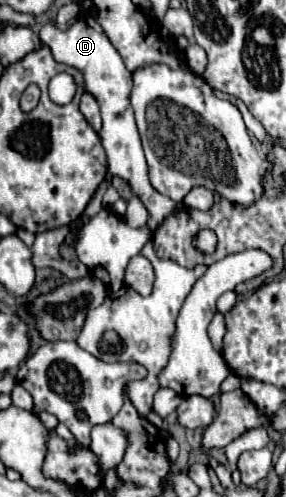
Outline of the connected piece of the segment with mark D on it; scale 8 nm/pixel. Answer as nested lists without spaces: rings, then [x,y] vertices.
[[[81,17],[65,31],[59,31],[53,23],[49,23],[41,29],[39,37],[41,37],[43,45],[47,45],[51,49],[55,61],[71,65],[71,67],[75,67],[83,73],[87,93],[91,93],[99,101],[99,107],[101,107],[103,127],[99,131],[99,137],[101,137],[101,143],[105,147],[105,153],[107,153],[109,173],[119,175],[121,179],[125,179],[131,185],[133,193],[141,197],[141,201],[145,203],[145,207],[149,211],[147,225],[149,225],[151,231],[155,231],[163,223],[163,219],[167,215],[171,215],[181,205],[171,201],[169,197],[157,193],[149,183],[147,163],[145,163],[145,155],[143,155],[143,149],[141,149],[141,139],[139,139],[139,133],[137,133],[133,107],[129,103],[133,77],[127,71],[121,55],[111,45],[111,41],[103,33],[101,25],[93,17]]]

